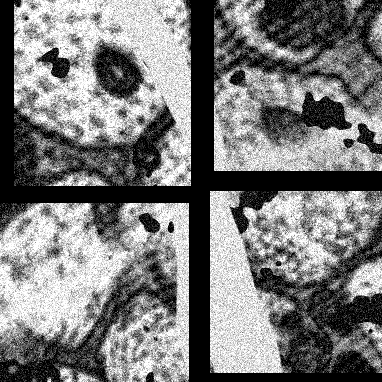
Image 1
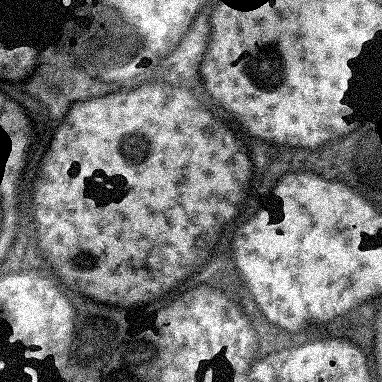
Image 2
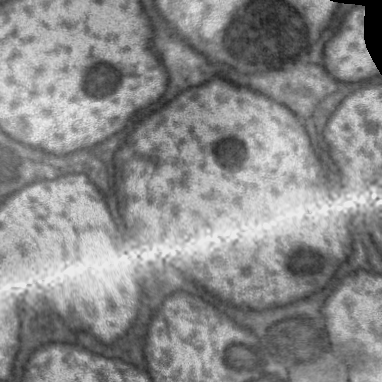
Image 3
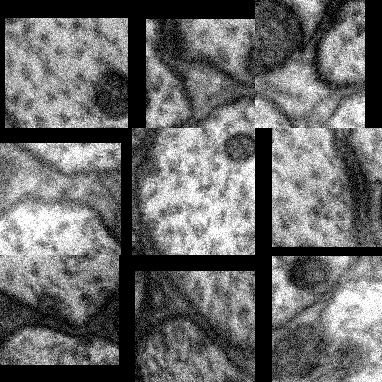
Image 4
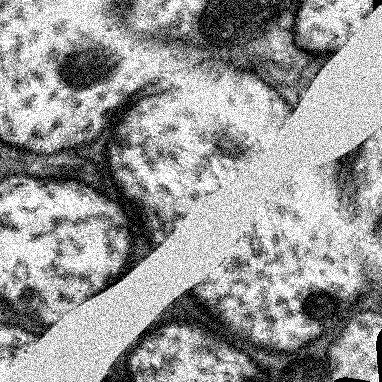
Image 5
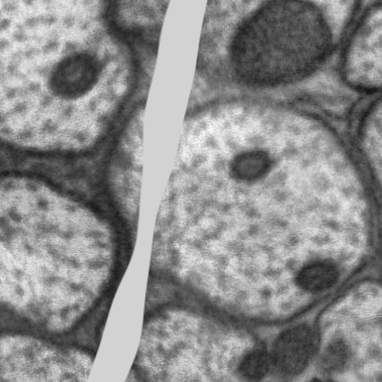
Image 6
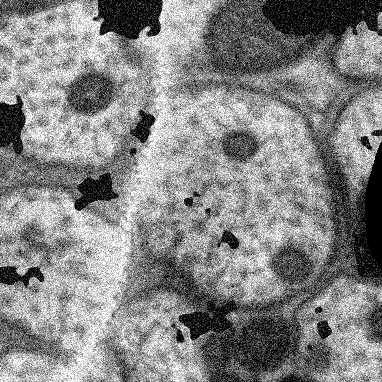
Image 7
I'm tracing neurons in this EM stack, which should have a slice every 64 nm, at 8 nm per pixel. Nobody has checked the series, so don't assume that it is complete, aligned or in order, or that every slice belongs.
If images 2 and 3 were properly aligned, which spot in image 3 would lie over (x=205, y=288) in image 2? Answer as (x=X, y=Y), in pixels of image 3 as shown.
(x=180, y=293)

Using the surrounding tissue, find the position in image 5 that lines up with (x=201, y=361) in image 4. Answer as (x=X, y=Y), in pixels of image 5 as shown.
(x=212, y=359)

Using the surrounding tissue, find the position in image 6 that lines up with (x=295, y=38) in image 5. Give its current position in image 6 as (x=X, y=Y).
(x=348, y=74)

